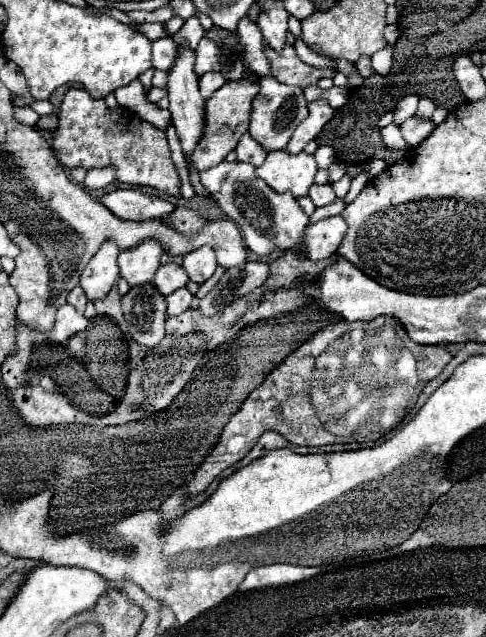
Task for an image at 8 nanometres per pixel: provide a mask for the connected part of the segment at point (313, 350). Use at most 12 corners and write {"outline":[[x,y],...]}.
{"outline":[[391,316],[341,320],[245,398],[189,482],[267,430],[377,442],[449,364]]}

